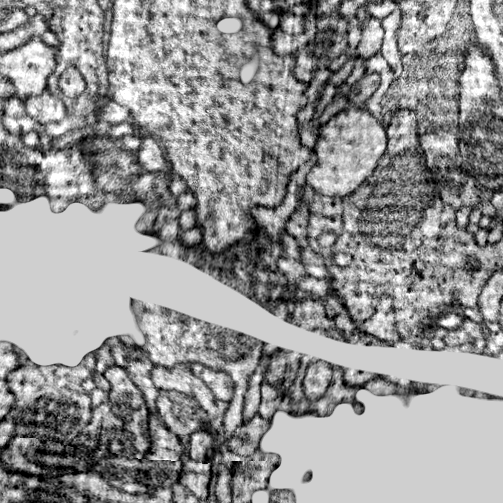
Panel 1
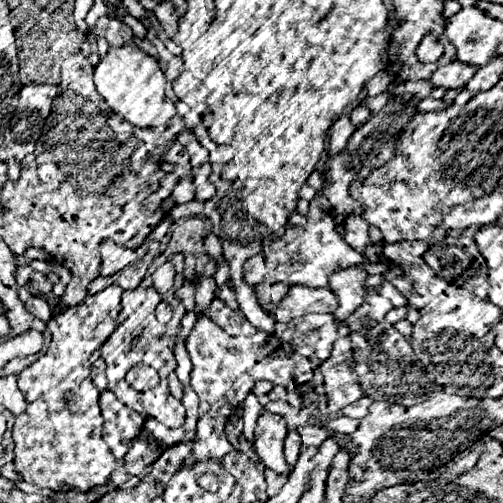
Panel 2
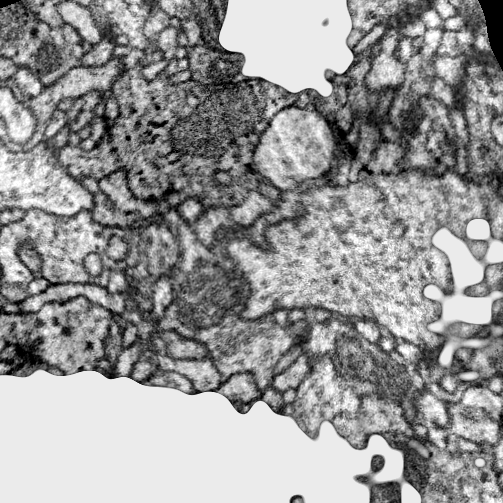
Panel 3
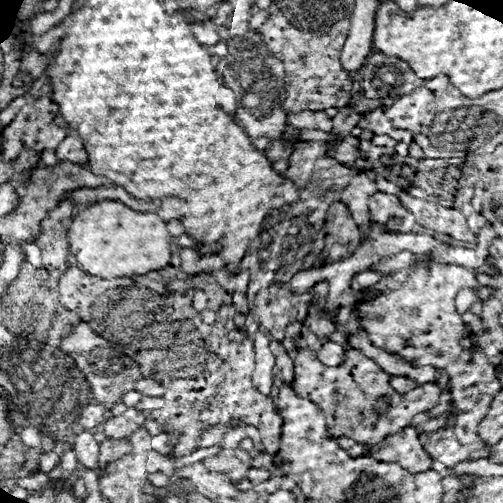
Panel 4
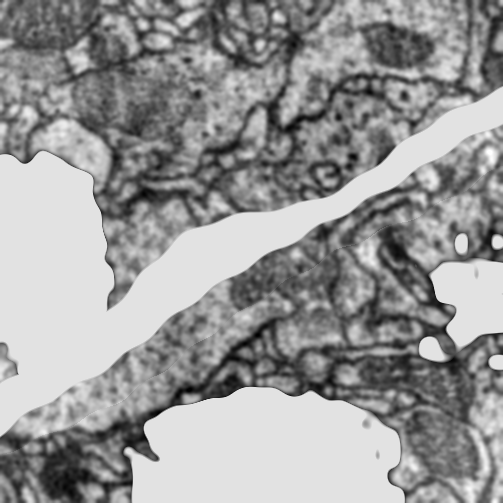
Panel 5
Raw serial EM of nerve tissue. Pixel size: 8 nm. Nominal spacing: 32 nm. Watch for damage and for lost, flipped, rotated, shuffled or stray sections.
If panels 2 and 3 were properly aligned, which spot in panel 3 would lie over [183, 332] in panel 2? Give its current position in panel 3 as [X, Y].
[86, 291]

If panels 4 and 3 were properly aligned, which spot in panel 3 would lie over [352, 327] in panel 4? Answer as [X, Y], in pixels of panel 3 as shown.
[103, 297]

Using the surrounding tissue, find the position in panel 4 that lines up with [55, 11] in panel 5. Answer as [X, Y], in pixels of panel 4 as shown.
[43, 383]

